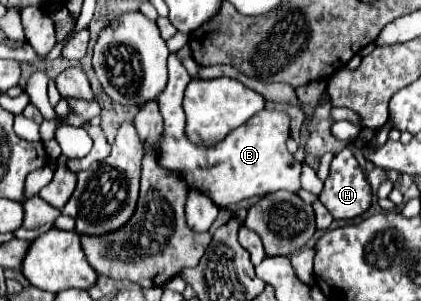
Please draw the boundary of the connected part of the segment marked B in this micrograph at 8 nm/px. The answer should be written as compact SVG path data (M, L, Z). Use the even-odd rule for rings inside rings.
M187 45L169 55L169 81L163 93L157 97L159 111L163 115L163 135L155 143L157 163L181 177L189 189L205 193L219 207L227 207L231 203L239 203L249 197L263 197L267 193L275 193L279 189L297 193L301 189L299 175L301 163L287 151L289 139L289 115L281 111L259 111L255 113L243 127L233 129L223 141L205 147L195 145L185 135L185 113L181 107L183 91L191 81L189 73L181 65L183 57L189 57Z

